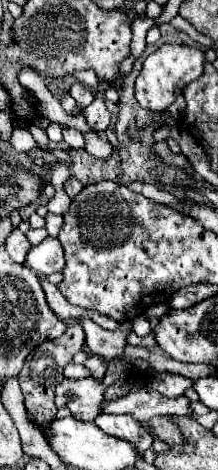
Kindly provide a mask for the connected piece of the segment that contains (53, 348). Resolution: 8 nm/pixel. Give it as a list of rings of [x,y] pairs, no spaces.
[[[71,323],[61,337],[37,345],[27,355],[27,359],[23,363],[23,369],[19,373],[19,385],[21,385],[21,391],[25,395],[25,407],[27,407],[27,413],[29,413],[29,417],[31,417],[33,423],[47,425],[47,423],[51,423],[55,419],[55,415],[57,415],[55,387],[63,381],[63,369],[65,369],[65,365],[71,363],[71,359],[73,359],[73,355],[77,351],[81,351],[83,343],[85,343],[83,327],[79,323]]]

